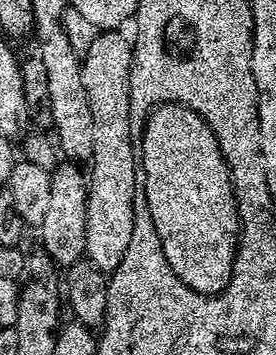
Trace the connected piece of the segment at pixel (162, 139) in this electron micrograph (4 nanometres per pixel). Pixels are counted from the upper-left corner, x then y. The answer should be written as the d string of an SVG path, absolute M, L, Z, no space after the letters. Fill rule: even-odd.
M162 103L149 115L143 132L139 136L138 163L142 168L142 190L148 202L150 217L154 221L156 238L160 240L160 250L168 262L168 270L176 274L176 277L184 282L185 287L194 289L198 293L203 295L221 294L230 281L234 261L237 257L236 245L240 242L240 205L232 188L232 172L226 165L224 150L221 149L219 141L216 140L216 134L212 131L212 126L208 124L207 119L201 117L199 111L192 111L189 107L184 107L180 103Z

